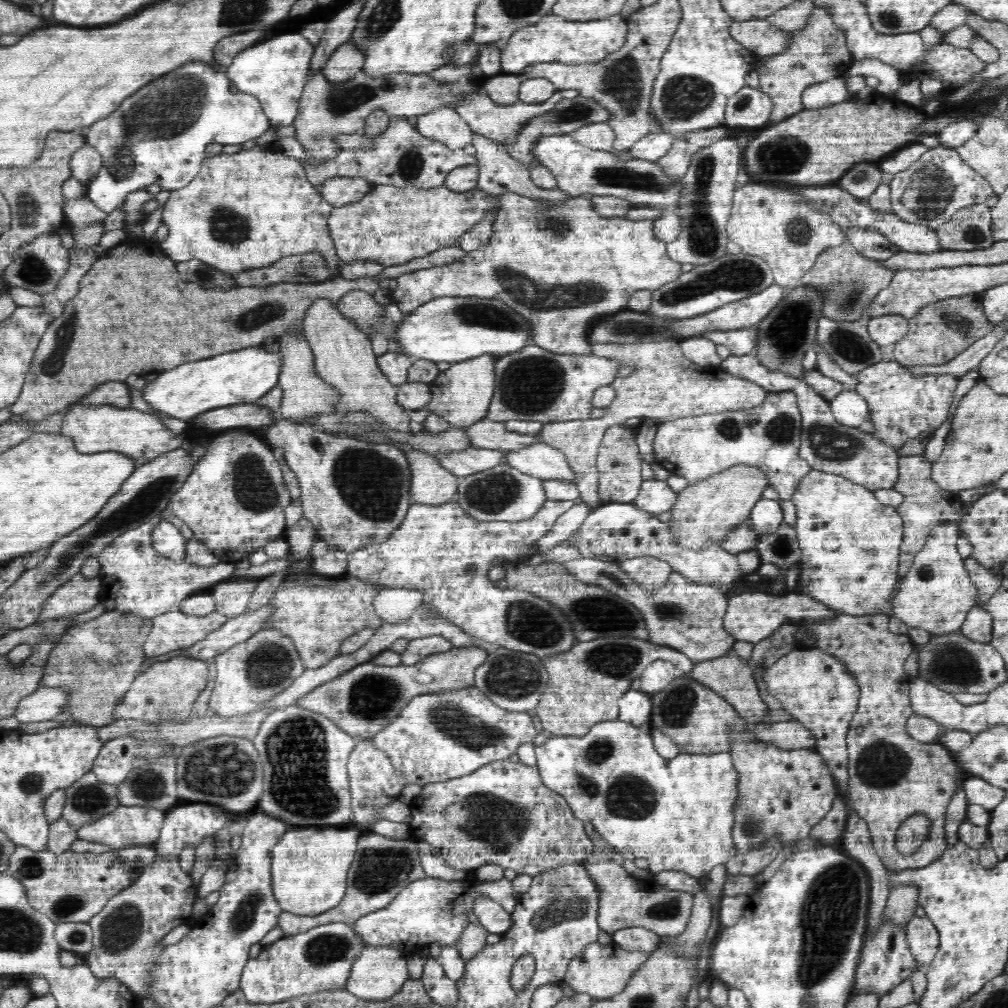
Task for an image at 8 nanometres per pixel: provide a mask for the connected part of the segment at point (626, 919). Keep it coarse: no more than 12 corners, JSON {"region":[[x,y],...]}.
{"region":[[616,862],[587,863],[599,928],[682,934],[693,892],[638,879]]}

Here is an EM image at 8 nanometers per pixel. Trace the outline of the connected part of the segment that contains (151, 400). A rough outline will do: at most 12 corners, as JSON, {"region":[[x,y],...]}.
{"region":[[262,345],[160,372],[144,400],[190,424],[279,385],[285,354]]}

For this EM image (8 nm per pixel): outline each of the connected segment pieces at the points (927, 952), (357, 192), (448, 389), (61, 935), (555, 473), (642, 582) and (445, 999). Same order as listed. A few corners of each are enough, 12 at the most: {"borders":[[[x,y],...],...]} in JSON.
{"borders":[[[927,915],[914,916],[906,931],[911,953],[928,967],[939,932]],[[360,177],[326,178],[321,194],[338,208],[364,198],[371,183]],[[497,355],[452,363],[425,409],[452,428],[486,419]],[[86,922],[56,924],[61,950],[83,956],[93,947]],[[537,441],[506,451],[512,468],[576,483],[564,453]],[[648,555],[618,565],[644,589],[660,587],[674,571]],[[429,954],[421,977],[436,1004],[453,1005],[457,986]]]}

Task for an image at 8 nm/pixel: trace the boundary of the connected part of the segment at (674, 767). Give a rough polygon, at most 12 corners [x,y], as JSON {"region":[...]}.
{"region":[[619,718],[535,746],[627,862],[703,882],[736,854],[729,753],[663,759]]}

